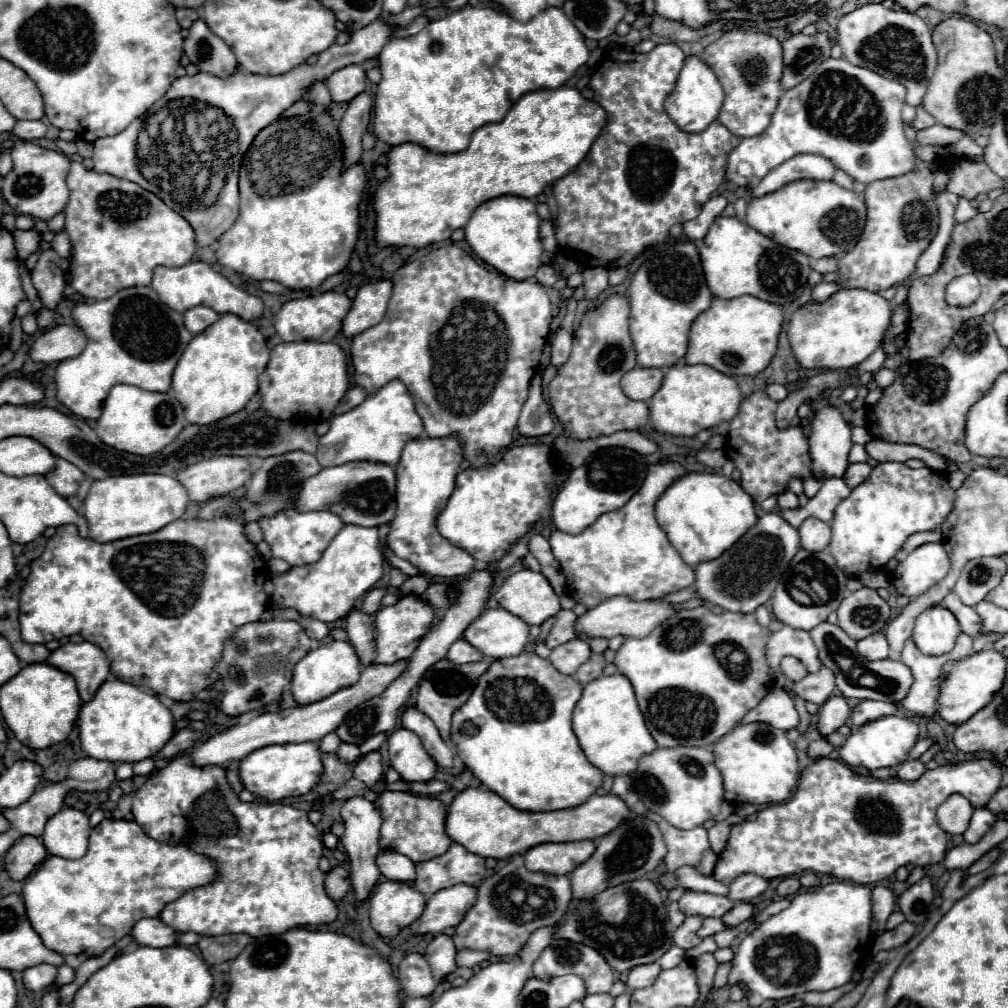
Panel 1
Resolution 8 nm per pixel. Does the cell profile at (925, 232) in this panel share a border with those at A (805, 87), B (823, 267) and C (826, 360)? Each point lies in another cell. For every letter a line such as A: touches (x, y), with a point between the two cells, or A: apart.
A: touches (894, 176)
B: touches (838, 264)
C: touches (861, 288)

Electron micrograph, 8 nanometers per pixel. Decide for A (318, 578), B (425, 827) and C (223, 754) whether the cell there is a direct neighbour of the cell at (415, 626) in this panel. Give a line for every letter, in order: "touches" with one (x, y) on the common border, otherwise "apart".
A: apart
B: apart
C: touches (391, 662)

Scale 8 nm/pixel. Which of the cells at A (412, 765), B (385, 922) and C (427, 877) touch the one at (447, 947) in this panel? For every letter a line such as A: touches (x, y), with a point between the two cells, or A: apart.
A: apart
B: apart
C: apart

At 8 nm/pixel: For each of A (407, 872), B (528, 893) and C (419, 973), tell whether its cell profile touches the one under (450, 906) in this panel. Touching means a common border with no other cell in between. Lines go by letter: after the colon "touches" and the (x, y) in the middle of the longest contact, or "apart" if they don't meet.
A: apart
B: touches (469, 908)
C: apart

